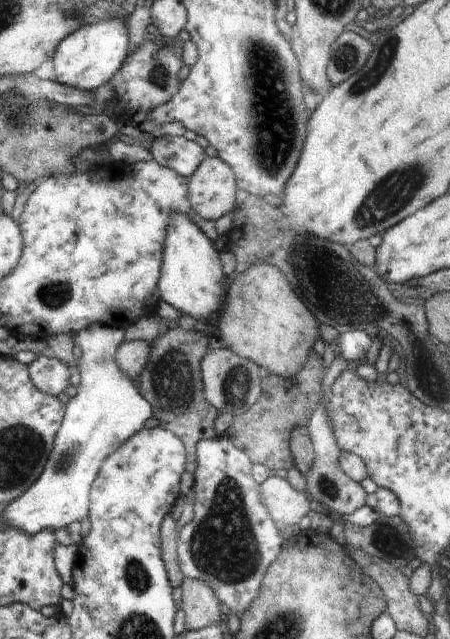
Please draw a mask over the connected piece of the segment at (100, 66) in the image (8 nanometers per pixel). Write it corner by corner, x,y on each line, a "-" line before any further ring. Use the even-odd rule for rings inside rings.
119,19
100,20
91,25
79,26
77,31
67,35
57,45
52,58
55,75
51,81
81,91
94,91
113,79
129,53
129,31
127,24
121,23

